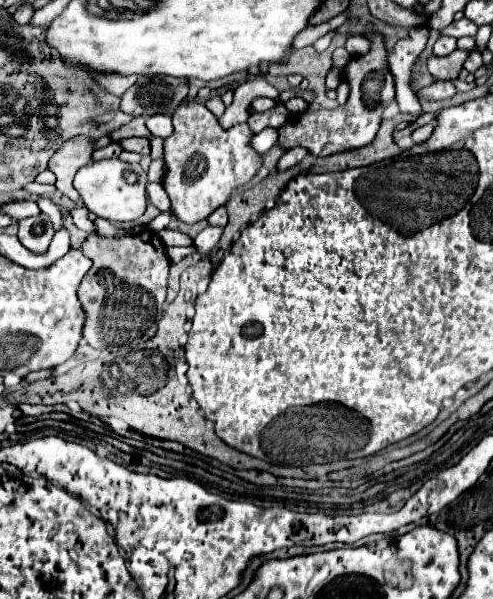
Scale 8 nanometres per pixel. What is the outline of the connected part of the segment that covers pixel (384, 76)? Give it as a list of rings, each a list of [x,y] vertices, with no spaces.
[[[368,24],[366,30],[362,32],[370,40],[370,50],[362,56],[352,56],[352,60],[344,66],[344,78],[350,86],[348,102],[336,110],[316,110],[292,116],[290,124],[280,128],[280,144],[284,148],[304,146],[308,148],[308,152],[316,156],[328,156],[330,152],[360,148],[374,140],[378,126],[382,122],[382,112],[394,100],[396,88],[394,88],[394,76],[388,66],[386,38],[374,32],[372,28],[374,26]]]

